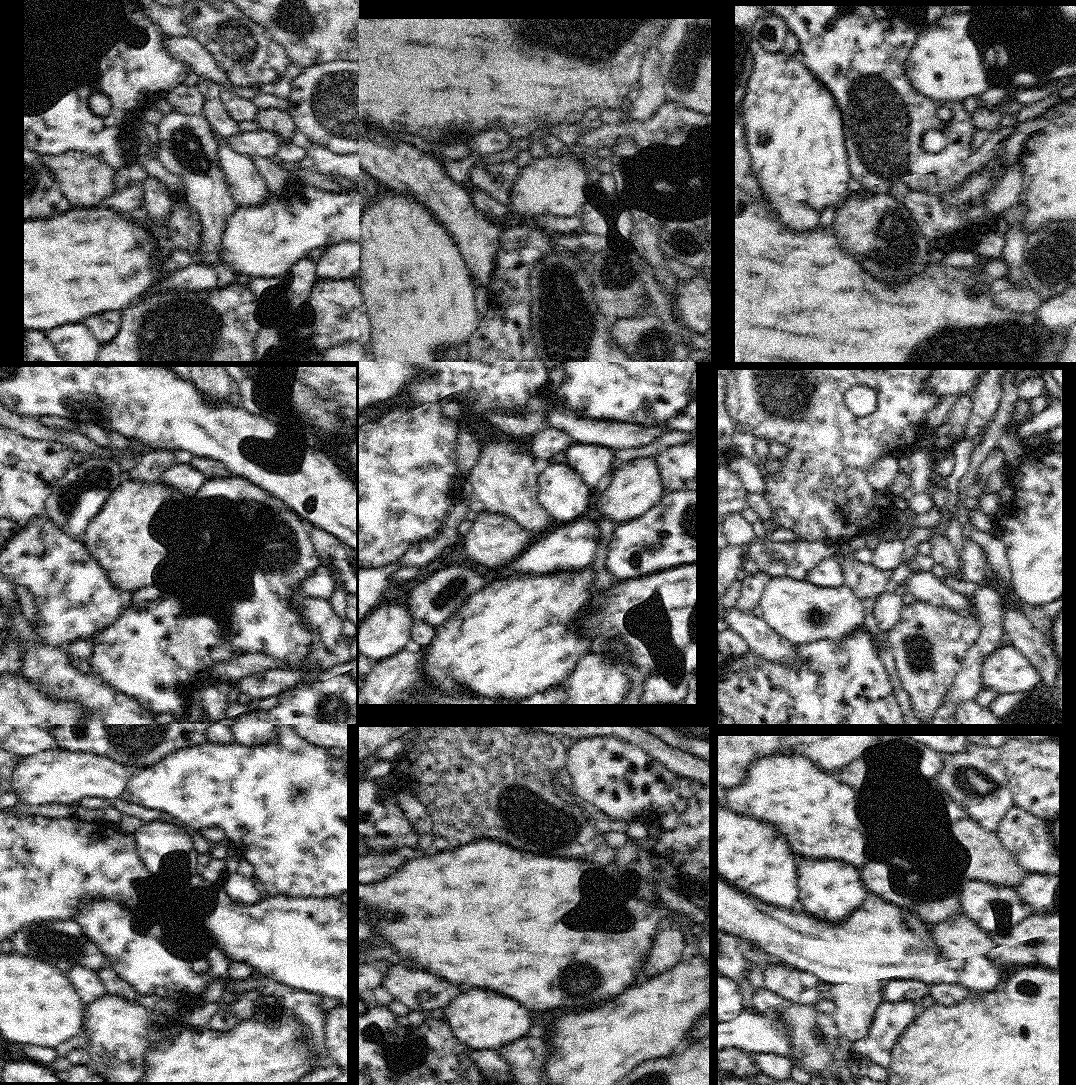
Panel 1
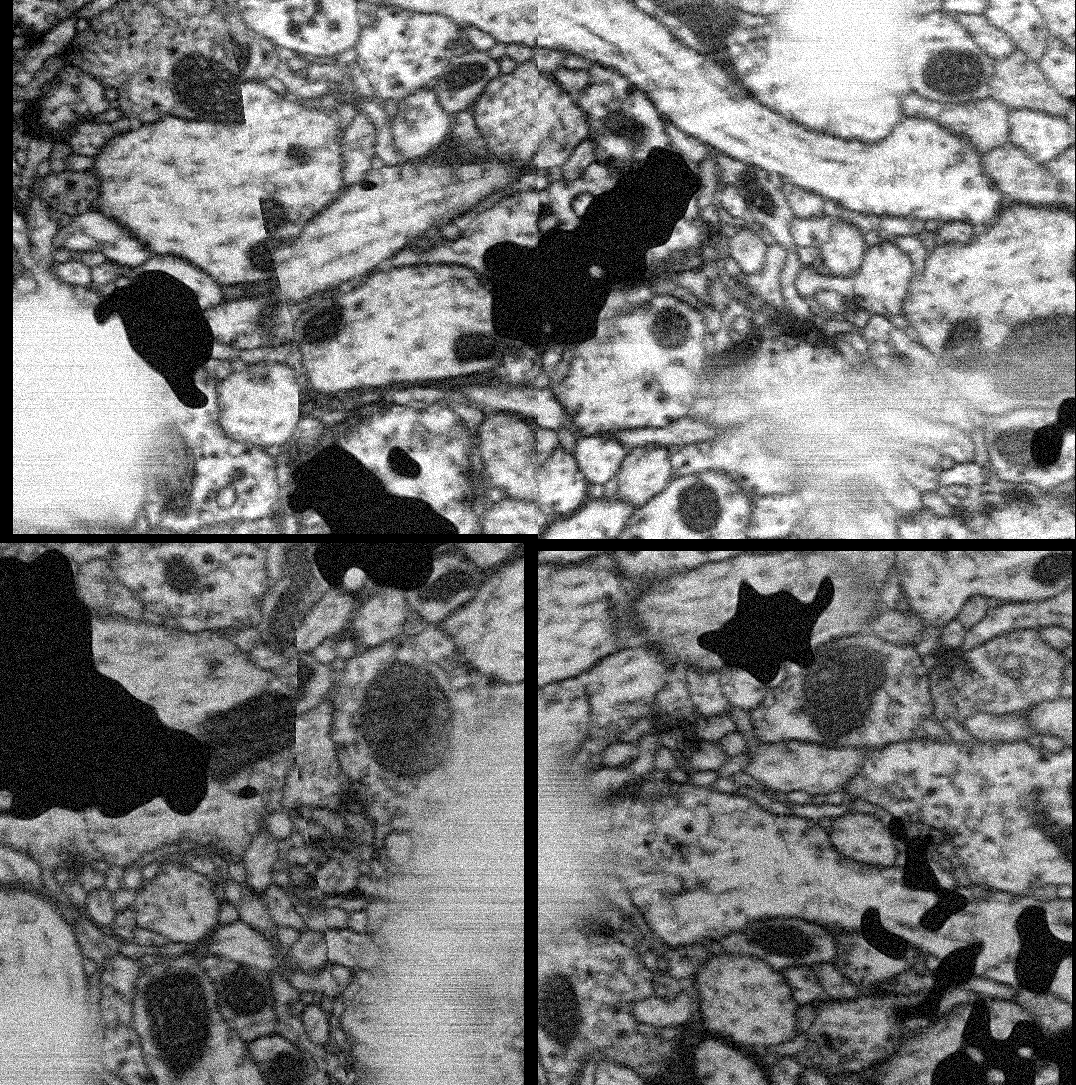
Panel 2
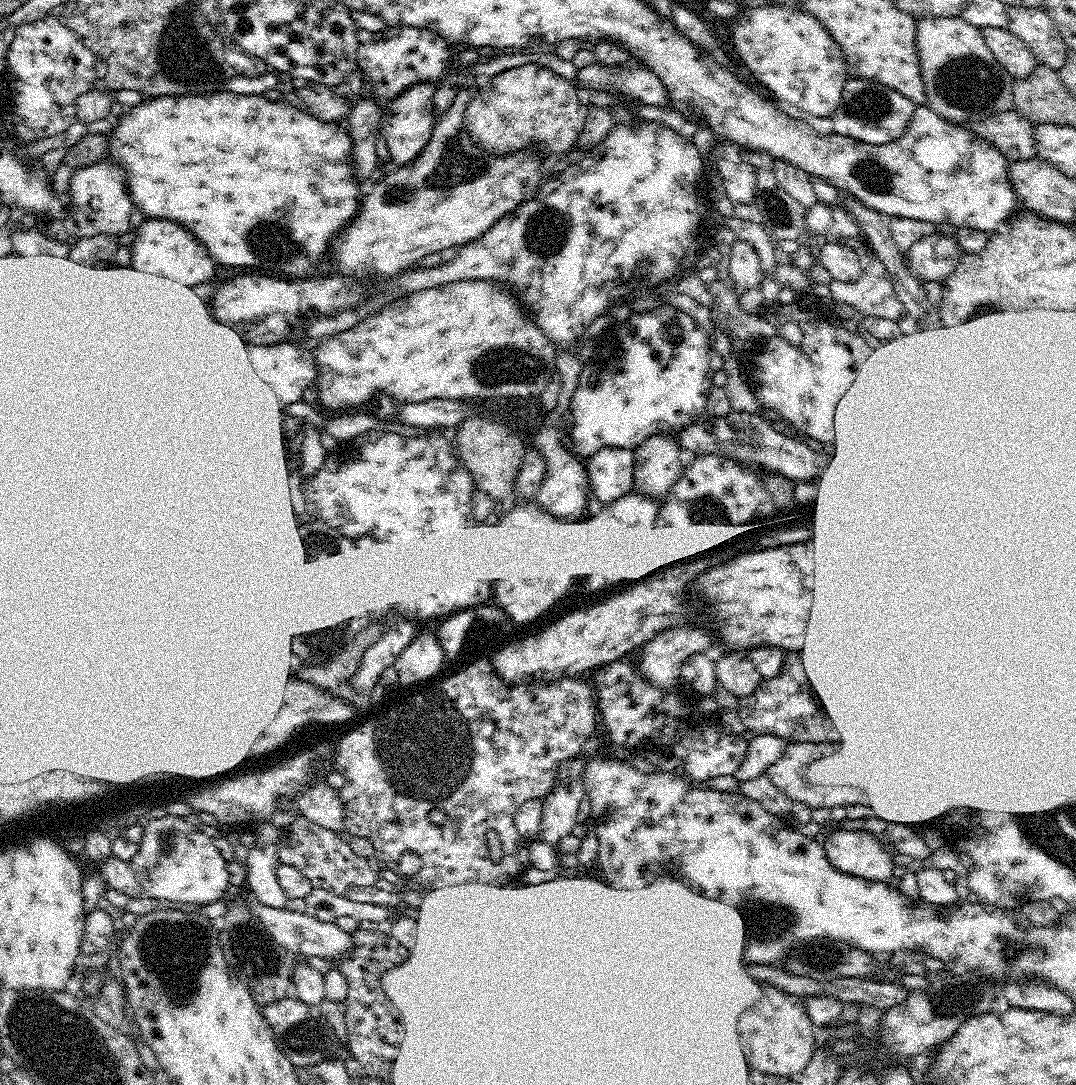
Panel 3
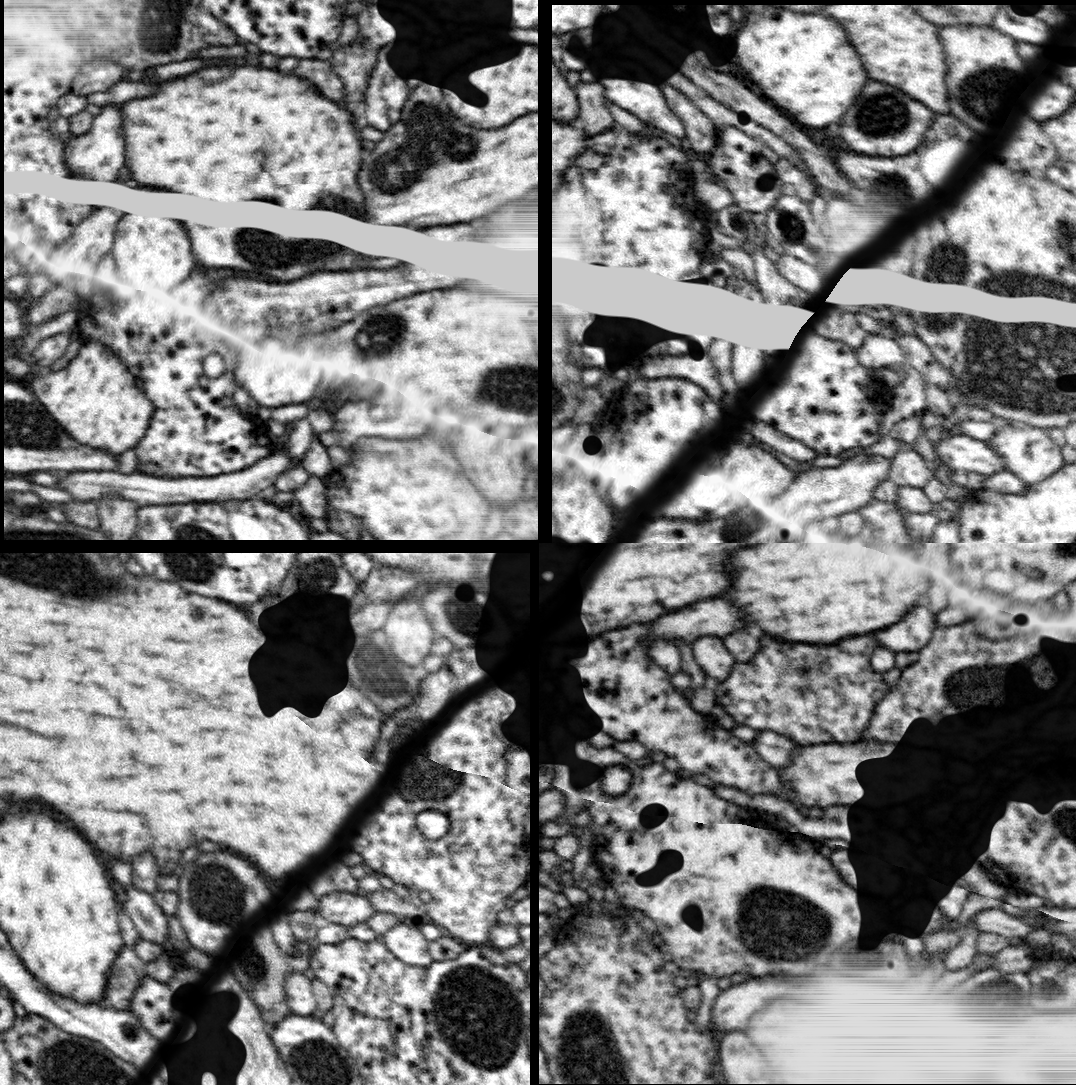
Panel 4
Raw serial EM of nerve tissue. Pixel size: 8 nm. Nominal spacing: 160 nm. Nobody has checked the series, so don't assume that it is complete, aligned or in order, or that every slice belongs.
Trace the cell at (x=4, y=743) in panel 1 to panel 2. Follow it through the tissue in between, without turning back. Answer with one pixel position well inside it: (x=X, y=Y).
(x=705, y=690)

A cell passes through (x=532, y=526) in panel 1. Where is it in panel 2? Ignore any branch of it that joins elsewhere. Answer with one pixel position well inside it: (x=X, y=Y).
(x=509, y=451)

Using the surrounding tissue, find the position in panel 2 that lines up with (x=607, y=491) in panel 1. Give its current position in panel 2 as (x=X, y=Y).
(x=609, y=492)

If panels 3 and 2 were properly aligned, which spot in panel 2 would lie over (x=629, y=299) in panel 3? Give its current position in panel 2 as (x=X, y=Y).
(x=626, y=295)

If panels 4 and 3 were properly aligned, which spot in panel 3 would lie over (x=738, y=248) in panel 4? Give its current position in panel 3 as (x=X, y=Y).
(x=732, y=230)

